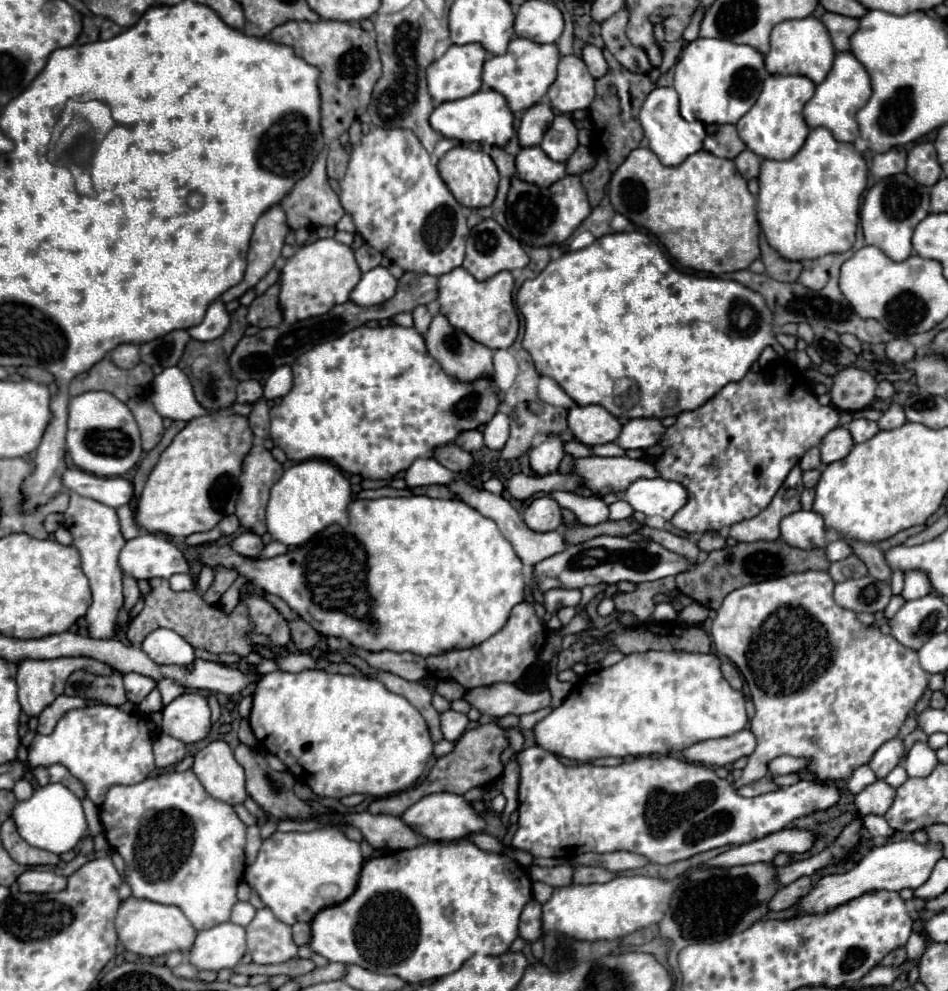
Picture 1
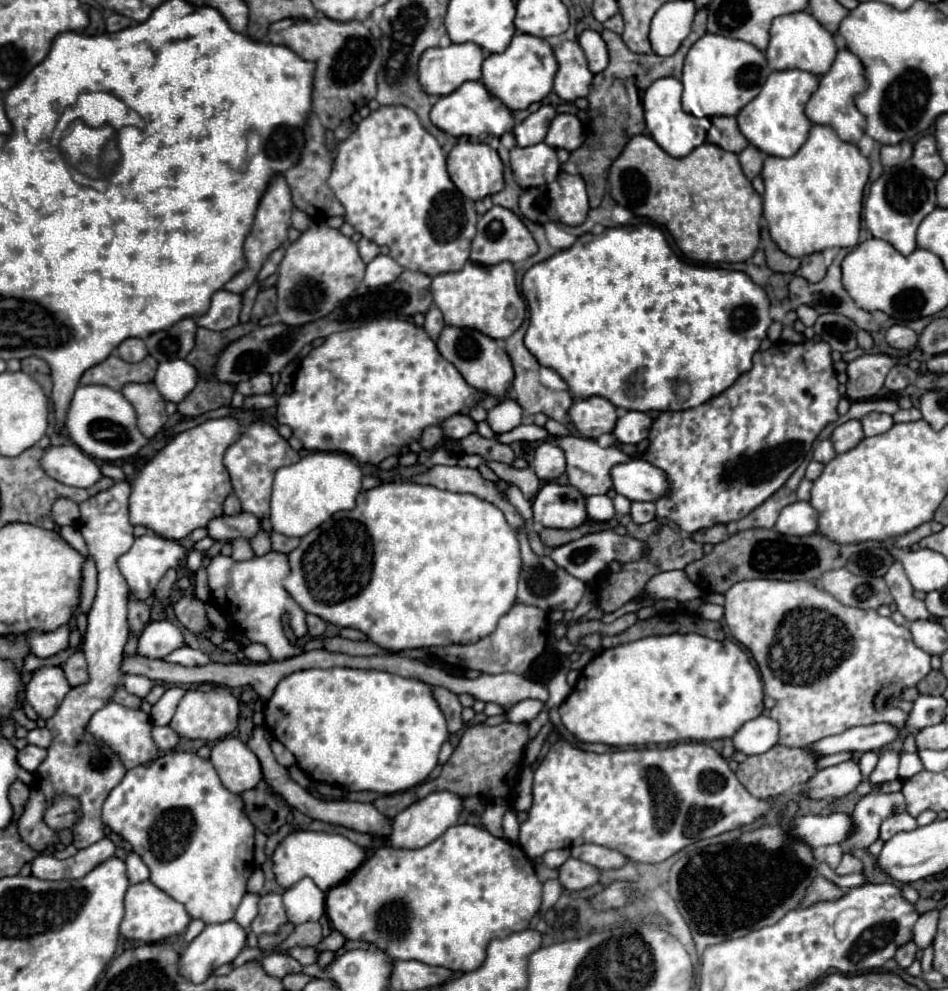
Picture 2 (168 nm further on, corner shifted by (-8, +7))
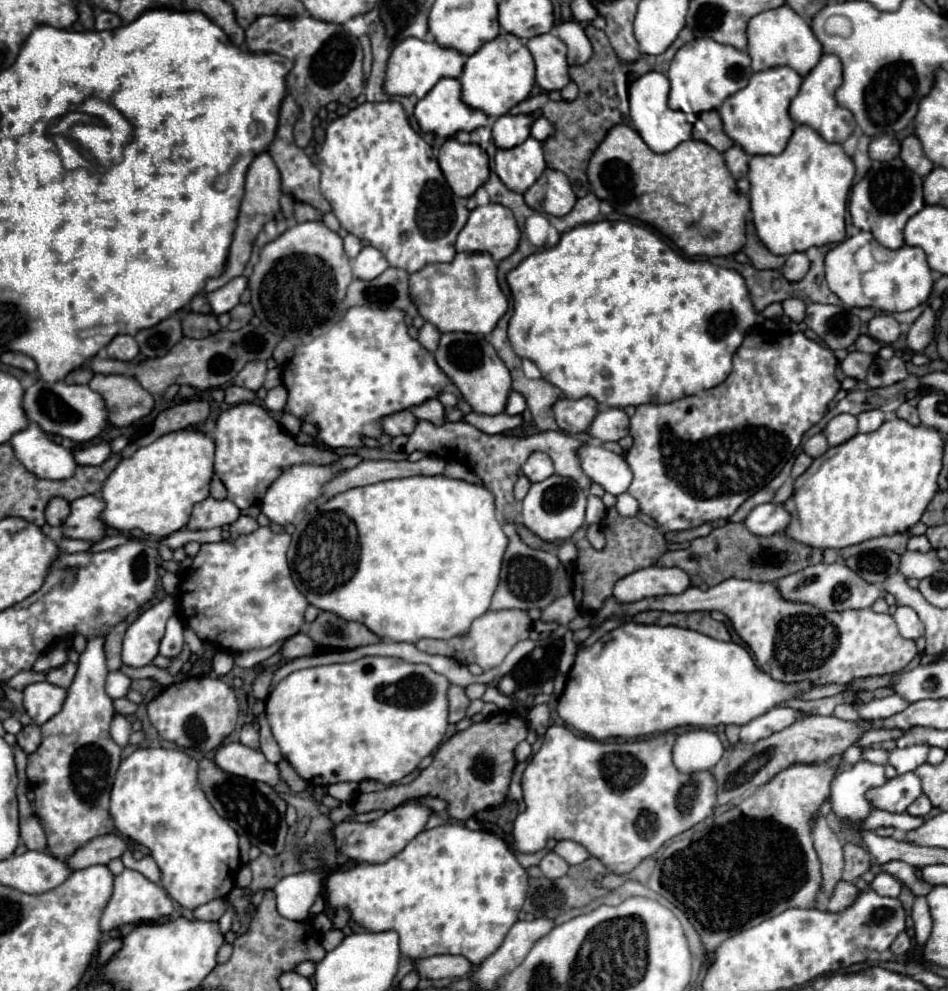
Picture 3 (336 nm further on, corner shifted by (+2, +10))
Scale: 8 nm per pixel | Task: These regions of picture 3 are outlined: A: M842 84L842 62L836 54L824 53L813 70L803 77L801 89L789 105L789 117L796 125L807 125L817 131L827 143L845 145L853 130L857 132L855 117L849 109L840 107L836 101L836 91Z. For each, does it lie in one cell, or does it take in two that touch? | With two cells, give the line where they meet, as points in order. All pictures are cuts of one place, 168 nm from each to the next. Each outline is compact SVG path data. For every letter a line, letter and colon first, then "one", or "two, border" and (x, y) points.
A: one

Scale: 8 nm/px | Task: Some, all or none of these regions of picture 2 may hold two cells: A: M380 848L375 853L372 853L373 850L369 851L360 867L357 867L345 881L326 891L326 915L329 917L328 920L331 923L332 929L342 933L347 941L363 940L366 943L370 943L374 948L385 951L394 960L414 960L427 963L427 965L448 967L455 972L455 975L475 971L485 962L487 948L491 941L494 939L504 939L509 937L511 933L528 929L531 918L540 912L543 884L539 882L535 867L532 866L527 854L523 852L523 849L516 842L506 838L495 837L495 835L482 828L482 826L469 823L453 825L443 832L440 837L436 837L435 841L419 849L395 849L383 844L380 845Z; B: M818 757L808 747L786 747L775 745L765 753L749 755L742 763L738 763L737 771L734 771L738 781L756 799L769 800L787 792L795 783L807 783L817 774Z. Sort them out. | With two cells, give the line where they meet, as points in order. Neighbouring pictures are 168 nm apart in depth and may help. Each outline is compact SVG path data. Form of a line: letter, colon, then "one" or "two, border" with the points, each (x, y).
A: one
B: one

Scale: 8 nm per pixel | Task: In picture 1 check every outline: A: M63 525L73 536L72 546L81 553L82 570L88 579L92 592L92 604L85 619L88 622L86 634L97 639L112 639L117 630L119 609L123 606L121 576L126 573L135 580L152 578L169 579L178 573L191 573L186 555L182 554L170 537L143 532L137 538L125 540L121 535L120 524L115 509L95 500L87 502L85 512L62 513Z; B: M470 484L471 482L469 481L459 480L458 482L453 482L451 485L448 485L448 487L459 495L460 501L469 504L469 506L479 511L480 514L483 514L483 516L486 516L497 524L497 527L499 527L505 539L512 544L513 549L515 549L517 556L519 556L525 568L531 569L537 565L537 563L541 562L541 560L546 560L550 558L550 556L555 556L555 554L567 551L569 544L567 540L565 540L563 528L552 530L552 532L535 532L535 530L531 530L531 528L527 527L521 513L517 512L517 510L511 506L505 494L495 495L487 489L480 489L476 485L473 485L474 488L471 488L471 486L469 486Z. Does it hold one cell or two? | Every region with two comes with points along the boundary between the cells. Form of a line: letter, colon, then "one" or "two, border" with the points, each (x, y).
A: two, border (126, 540), (118, 553), (117, 561), (118, 566), (124, 572)
B: one

